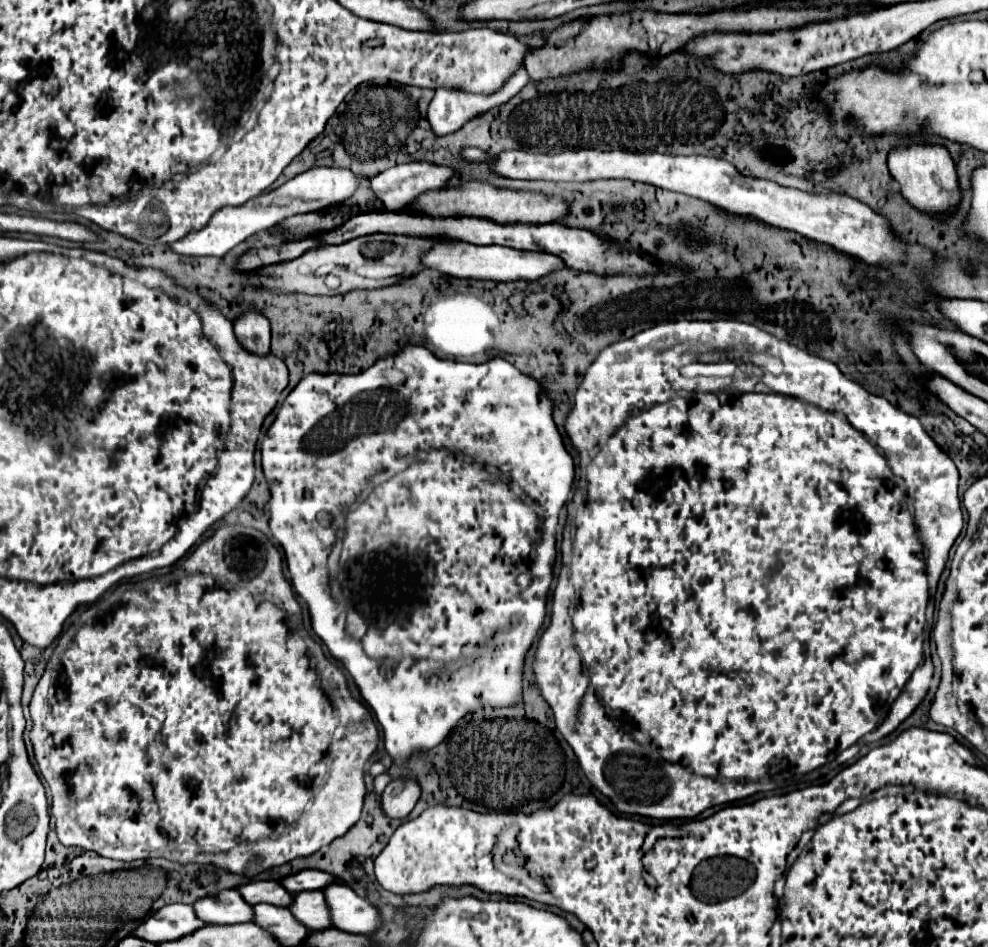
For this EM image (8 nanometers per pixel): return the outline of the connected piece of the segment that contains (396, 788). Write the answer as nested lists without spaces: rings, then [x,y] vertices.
[[[392,780],[382,794],[382,810],[388,818],[408,818],[418,796],[420,788],[414,780]]]

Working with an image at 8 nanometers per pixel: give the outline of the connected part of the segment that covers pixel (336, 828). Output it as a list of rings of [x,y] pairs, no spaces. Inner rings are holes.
[[[220,526],[216,534],[202,542],[174,572],[136,584],[122,584],[114,592],[100,598],[86,612],[82,612],[72,624],[70,632],[64,634],[62,644],[46,664],[46,672],[38,682],[30,704],[30,716],[34,722],[30,740],[34,744],[40,772],[52,792],[50,812],[56,818],[58,840],[64,846],[80,846],[100,856],[124,862],[158,857],[178,860],[180,864],[212,862],[236,874],[256,876],[258,872],[280,866],[298,856],[310,856],[322,846],[330,844],[334,838],[344,836],[360,818],[362,800],[366,794],[362,778],[364,764],[378,746],[378,732],[370,712],[364,708],[360,718],[356,716],[354,722],[348,720],[348,736],[356,736],[356,744],[348,744],[348,754],[342,754],[348,758],[334,758],[331,762],[326,750],[338,726],[334,704],[338,704],[338,694],[340,698],[346,698],[348,688],[344,676],[330,668],[330,662],[320,654],[318,644],[312,644],[302,624],[302,608],[294,598],[292,586],[282,576],[282,560],[278,550],[262,532],[248,526]],[[364,720],[368,720],[368,740],[364,740]],[[278,740],[282,740],[282,744],[274,750]],[[320,766],[321,773],[316,776]]]

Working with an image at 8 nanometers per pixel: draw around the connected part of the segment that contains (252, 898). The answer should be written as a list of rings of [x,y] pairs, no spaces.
[[[248,882],[236,886],[236,890],[248,904],[266,902],[274,906],[288,906],[288,900],[292,900],[292,896],[284,888],[280,888],[278,882]]]

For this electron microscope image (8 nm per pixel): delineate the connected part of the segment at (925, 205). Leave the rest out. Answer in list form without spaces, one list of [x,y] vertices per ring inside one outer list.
[[[912,142],[906,146],[896,146],[888,152],[888,168],[890,168],[892,178],[900,184],[904,198],[918,210],[924,210],[930,214],[946,212],[960,198],[954,160],[952,160],[948,148],[942,144]]]

